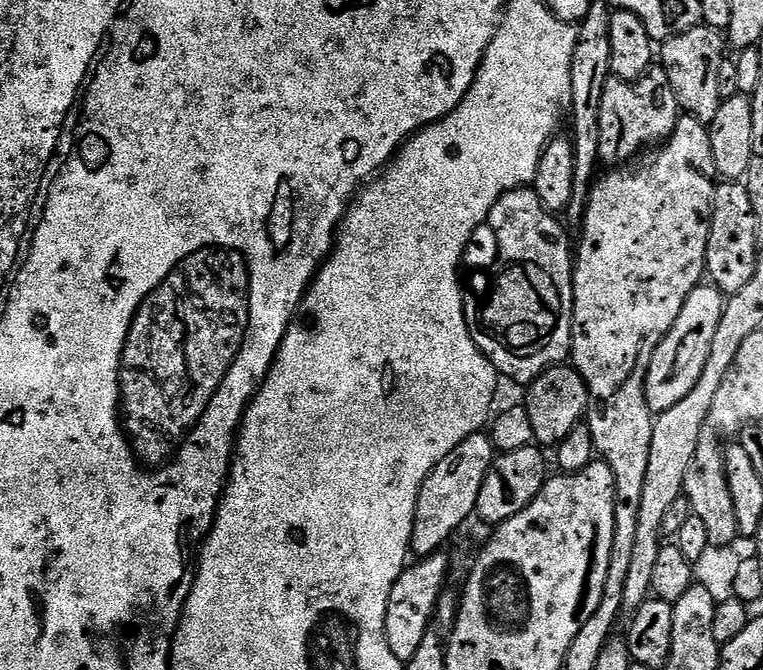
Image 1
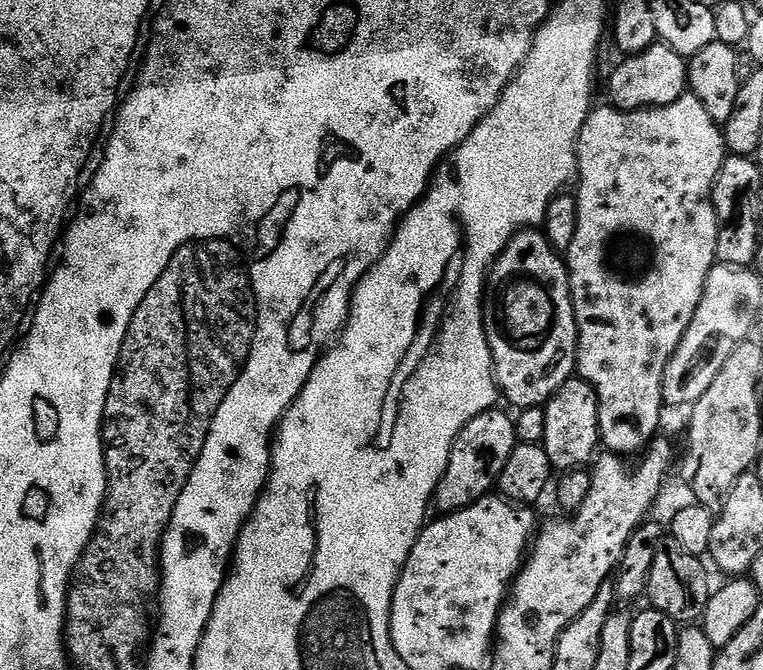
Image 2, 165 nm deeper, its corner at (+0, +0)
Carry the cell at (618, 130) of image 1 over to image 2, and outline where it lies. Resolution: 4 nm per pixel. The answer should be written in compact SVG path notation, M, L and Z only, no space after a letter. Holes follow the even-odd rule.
M657 42L638 54L624 56L621 61L608 80L608 96L612 99L609 100L611 107L621 108L627 112L639 108L661 108L670 106L670 102L678 102L678 98L685 95L688 86L688 60L678 55L670 45Z

